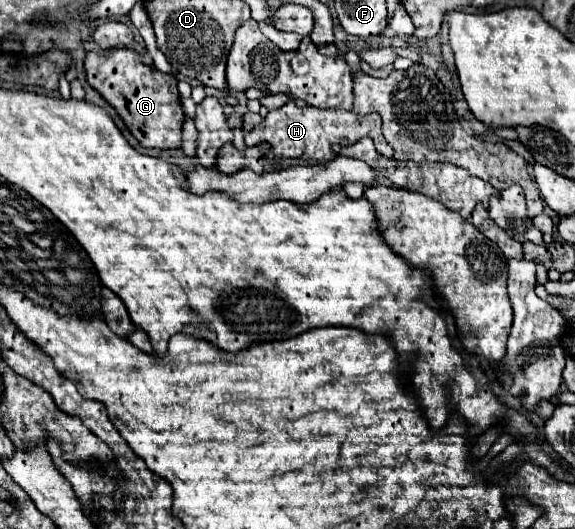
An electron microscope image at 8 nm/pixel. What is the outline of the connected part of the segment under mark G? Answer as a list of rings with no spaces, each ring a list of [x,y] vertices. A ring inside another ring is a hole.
[[[112,49],[106,53],[88,53],[84,61],[88,83],[116,109],[124,125],[142,147],[180,149],[184,111],[176,89],[176,79],[140,63],[136,51]]]

